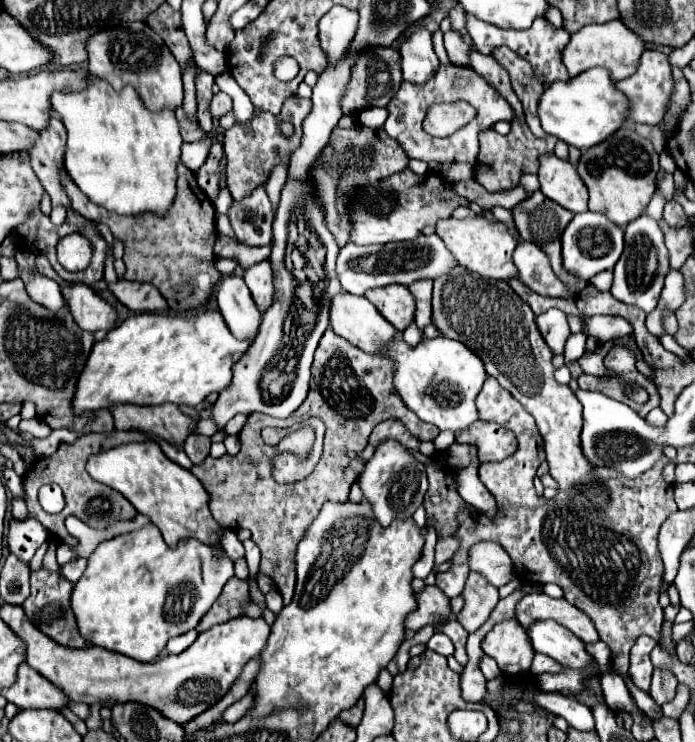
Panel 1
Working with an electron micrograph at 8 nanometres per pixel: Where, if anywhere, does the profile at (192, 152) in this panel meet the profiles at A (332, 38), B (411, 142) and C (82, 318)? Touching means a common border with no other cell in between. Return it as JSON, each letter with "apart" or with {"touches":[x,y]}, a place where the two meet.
{"A":"apart","B":"apart","C":"apart"}

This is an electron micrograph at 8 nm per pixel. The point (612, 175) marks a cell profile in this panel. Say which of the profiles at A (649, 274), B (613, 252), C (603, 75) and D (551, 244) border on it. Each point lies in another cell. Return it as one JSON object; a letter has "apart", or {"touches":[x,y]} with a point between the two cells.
{"A":{"touches":[632,220]},"B":{"touches":[606,217]},"C":{"touches":[604,140]},"D":"apart"}

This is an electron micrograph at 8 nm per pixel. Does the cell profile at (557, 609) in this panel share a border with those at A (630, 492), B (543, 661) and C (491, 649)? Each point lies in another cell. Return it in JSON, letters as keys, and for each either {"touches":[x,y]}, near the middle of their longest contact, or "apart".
{"A":{"touches":[585,614]},"B":"apart","C":{"touches":[520,622]}}

